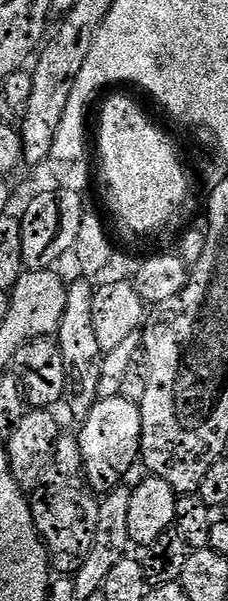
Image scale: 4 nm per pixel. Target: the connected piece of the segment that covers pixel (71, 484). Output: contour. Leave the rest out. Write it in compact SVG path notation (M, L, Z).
M63 432L54 448L54 458L44 471L40 483L29 494L30 510L34 526L42 536L53 568L74 575L92 550L96 533L99 498L86 483L84 463L80 455L80 443L73 432Z

